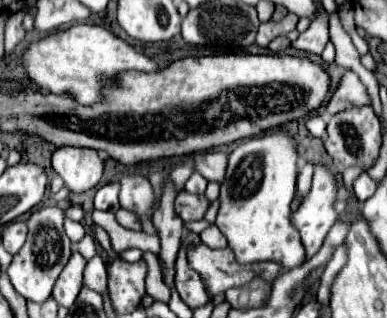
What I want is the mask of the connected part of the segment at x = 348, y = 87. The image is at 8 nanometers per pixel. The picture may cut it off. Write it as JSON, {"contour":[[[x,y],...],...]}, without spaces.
{"contour":[[[346,70],[344,76],[340,78],[340,84],[334,90],[330,102],[326,104],[326,116],[336,114],[344,108],[352,108],[356,104],[370,104],[370,98],[368,98],[366,88],[360,82],[360,78],[354,72]]]}

